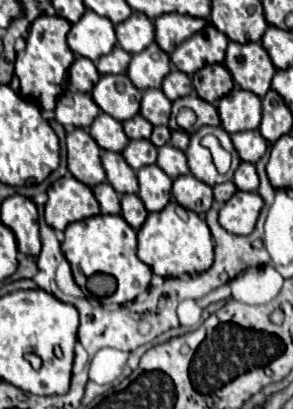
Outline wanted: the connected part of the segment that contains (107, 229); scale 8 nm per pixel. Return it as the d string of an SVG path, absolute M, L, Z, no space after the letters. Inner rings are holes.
M98 214L70 224L64 234L66 238L62 242L62 252L70 262L74 280L80 288L84 288L86 280L96 272L112 274L116 278L116 292L108 298L102 298L102 304L124 304L148 290L152 280L152 268L136 256L136 232L134 228L130 228L130 224L126 224L126 220L122 220L122 216Z

